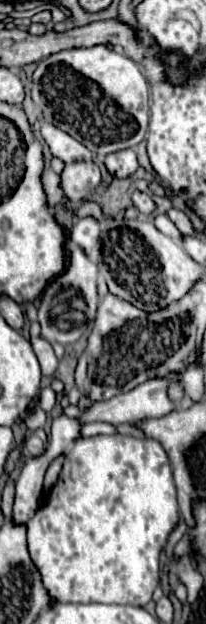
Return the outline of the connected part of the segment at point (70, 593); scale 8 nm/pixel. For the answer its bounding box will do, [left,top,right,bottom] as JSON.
[27,435,179,607]

